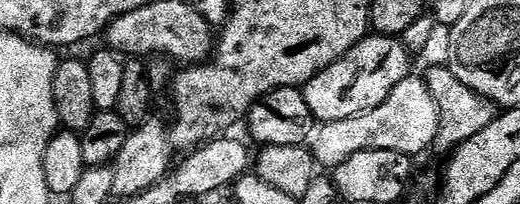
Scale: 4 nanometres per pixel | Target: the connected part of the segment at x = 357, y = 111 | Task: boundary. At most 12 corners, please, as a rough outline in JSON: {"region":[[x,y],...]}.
{"region":[[369,34],[303,84],[320,123],[382,105],[413,70],[403,38]]}

